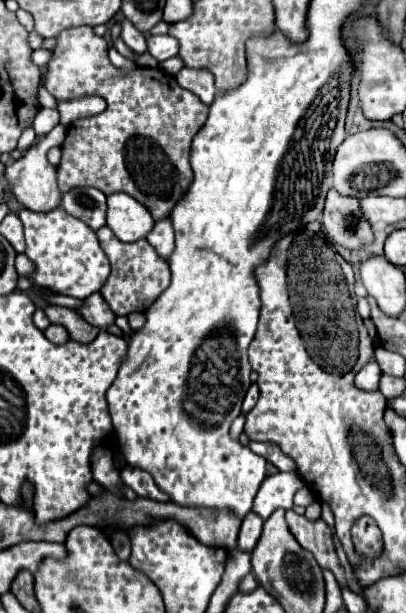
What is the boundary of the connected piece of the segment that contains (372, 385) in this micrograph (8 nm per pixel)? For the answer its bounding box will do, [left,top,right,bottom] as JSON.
[353,361,381,391]

